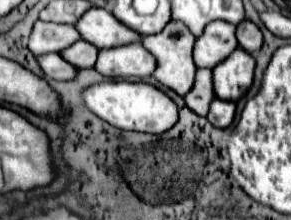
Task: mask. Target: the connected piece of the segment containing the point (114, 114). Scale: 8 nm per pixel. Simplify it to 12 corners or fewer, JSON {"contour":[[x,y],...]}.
{"contour":[[103,81],[83,89],[97,117],[163,133],[177,105],[157,87]]}

